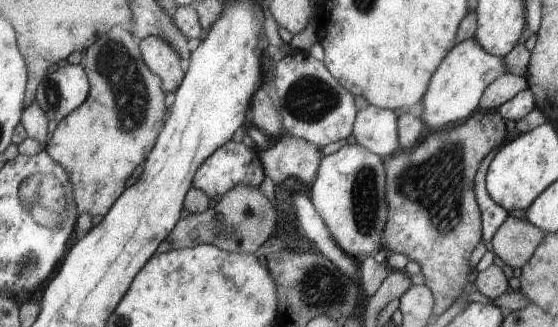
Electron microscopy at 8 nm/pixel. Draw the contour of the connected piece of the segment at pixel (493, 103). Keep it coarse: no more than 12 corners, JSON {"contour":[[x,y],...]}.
{"contour":[[506,73],[481,96],[480,110],[496,111],[528,86],[526,76]]}

